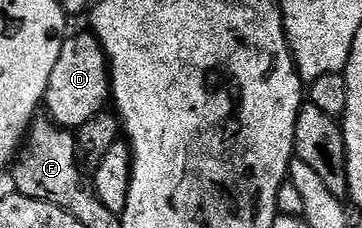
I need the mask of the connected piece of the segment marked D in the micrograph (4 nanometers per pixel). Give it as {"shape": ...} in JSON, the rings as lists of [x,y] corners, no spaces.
{"shape":[[[91,31],[80,33],[77,37],[69,36],[65,40],[62,51],[58,55],[58,63],[54,63],[54,71],[50,71],[50,83],[46,94],[46,109],[50,112],[51,120],[57,125],[63,125],[66,129],[79,130],[81,125],[94,119],[105,108],[104,104],[110,101],[110,62],[104,55],[104,48],[100,40]]]}

